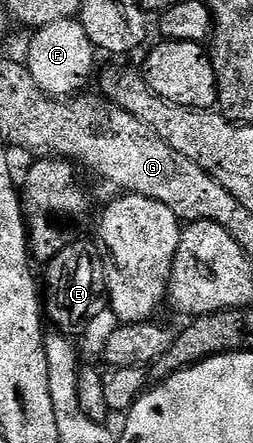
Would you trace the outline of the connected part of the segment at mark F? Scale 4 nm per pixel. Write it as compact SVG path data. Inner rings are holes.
M78 19L53 22L34 33L31 45L27 48L25 63L33 82L46 96L74 98L84 91L83 88L96 75L95 56L97 50L89 42L89 34L79 25Z

